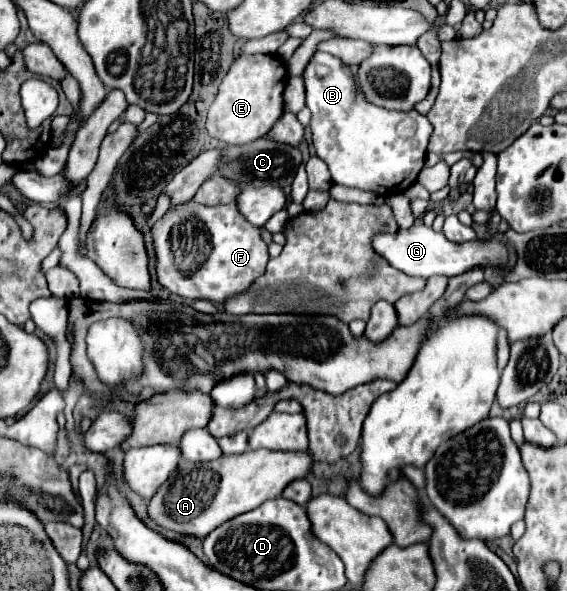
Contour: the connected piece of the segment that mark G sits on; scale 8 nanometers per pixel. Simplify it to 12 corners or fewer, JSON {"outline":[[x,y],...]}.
{"outline":[[421,220],[373,248],[407,276],[505,268],[497,236],[451,242]]}

